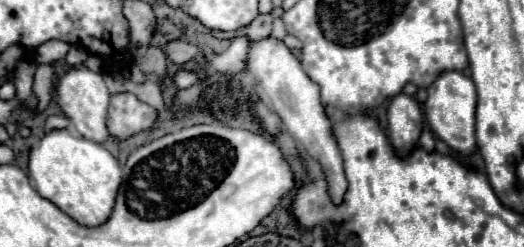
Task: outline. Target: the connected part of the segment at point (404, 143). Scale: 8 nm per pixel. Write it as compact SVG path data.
M398 94L388 106L388 128L386 134L392 140L398 154L408 154L422 132L422 110L414 96Z

